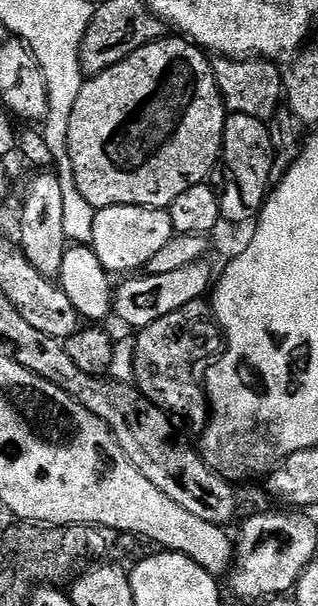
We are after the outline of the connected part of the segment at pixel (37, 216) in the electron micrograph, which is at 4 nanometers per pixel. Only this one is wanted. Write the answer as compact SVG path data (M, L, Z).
M39 171L27 185L27 194L23 197L23 210L19 213L19 237L17 244L23 250L26 259L41 273L55 279L62 271L62 260L69 246L63 222L63 200L61 179L54 171Z

